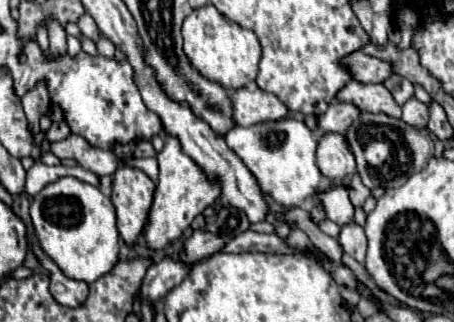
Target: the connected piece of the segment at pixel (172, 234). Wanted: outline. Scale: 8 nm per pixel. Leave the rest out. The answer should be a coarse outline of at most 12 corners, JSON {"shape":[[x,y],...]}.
{"shape":[[165,138],[145,246],[179,240],[219,184]]}

